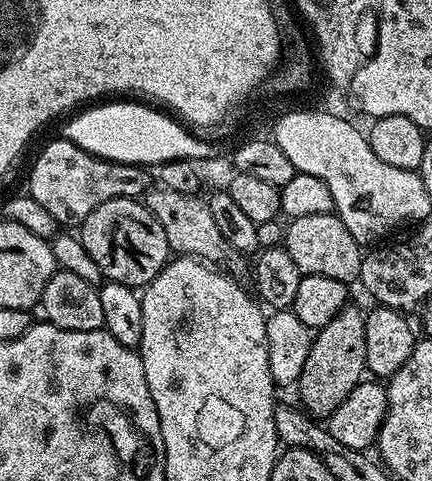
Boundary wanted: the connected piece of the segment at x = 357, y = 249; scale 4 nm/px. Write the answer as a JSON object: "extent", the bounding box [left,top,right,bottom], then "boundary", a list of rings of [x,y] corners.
{"extent":[284,214,364,282],"boundary":[[[308,214],[304,218],[290,220],[285,229],[284,246],[288,254],[292,254],[292,262],[296,262],[303,276],[320,274],[324,278],[336,278],[347,282],[358,280],[364,248],[356,242],[356,238],[352,238],[352,234],[348,234],[348,226],[344,226],[337,214]]]}

